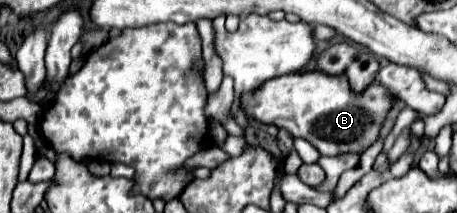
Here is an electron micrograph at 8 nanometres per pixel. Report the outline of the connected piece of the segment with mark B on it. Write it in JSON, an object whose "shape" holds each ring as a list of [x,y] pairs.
{"shape":[[[304,71],[294,75],[282,75],[274,81],[266,81],[256,93],[242,95],[242,107],[246,113],[262,123],[288,129],[296,139],[306,139],[320,155],[336,157],[346,153],[364,153],[366,147],[378,141],[384,121],[396,101],[396,95],[374,81],[366,91],[354,93],[350,83],[342,75],[326,75],[322,71]]]}

